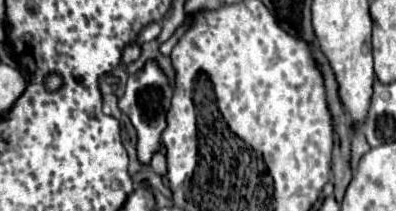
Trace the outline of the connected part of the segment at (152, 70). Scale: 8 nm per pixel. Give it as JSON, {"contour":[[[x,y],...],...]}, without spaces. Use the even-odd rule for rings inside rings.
{"contour":[[[149,60],[143,70],[135,72],[129,76],[127,80],[127,90],[123,94],[123,98],[119,100],[119,108],[129,116],[131,124],[135,126],[137,132],[137,158],[139,164],[143,168],[149,168],[149,162],[153,158],[153,154],[159,152],[161,148],[161,134],[167,126],[167,110],[171,106],[171,98],[173,98],[173,86],[169,84],[165,72],[161,70],[161,66],[155,60]]]}

